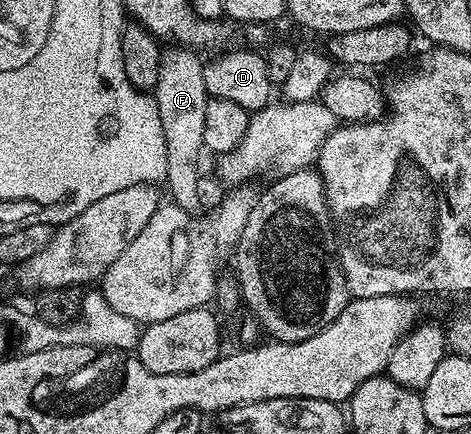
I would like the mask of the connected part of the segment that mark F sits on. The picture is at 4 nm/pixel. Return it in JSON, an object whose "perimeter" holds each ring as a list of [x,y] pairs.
{"perimeter":[[[171,45],[168,46],[160,57],[159,78],[155,89],[153,90],[153,98],[159,107],[160,122],[163,125],[164,141],[167,147],[167,171],[166,186],[169,185],[169,191],[173,195],[171,197],[172,204],[177,205],[181,210],[187,211],[189,215],[200,218],[204,214],[204,209],[196,194],[196,184],[201,176],[199,170],[199,157],[203,154],[203,132],[204,132],[204,116],[207,111],[207,103],[210,95],[207,91],[207,85],[204,82],[205,70],[204,60],[198,58],[198,55],[192,48]]]}

